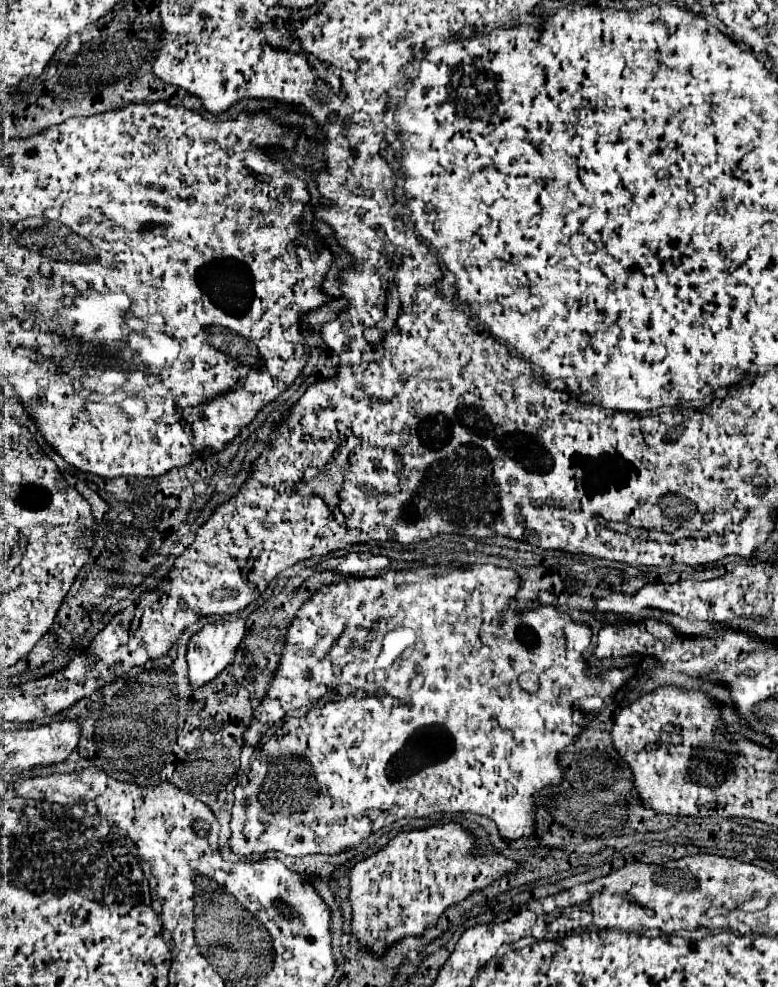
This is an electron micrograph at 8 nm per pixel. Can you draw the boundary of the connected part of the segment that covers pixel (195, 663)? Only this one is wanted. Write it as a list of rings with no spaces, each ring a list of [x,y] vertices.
[[[216,621],[204,625],[188,641],[188,677],[194,687],[212,681],[234,661],[236,647],[244,639],[246,621]]]

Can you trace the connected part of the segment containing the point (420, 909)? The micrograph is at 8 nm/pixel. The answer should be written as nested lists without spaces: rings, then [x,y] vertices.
[[[456,823],[434,825],[422,831],[404,831],[392,839],[382,851],[358,861],[350,869],[350,901],[352,901],[352,933],[360,943],[366,943],[374,953],[382,955],[386,947],[408,935],[420,935],[428,925],[434,925],[446,907],[462,901],[476,889],[484,889],[492,881],[516,869],[516,863],[500,857],[474,851],[474,839]]]

